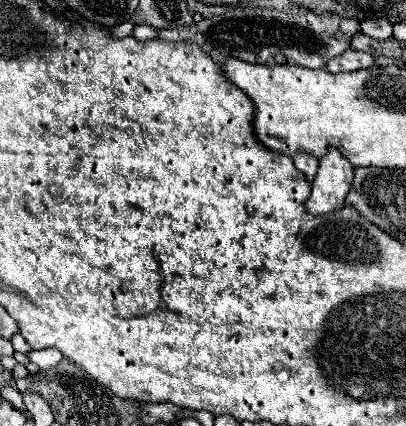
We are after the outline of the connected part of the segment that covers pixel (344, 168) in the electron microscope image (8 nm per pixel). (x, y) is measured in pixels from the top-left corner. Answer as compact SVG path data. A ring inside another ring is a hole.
M328 151L324 159L320 159L318 175L312 181L312 193L304 203L306 211L310 215L326 215L332 211L340 211L352 187L352 179L352 165L338 151Z

